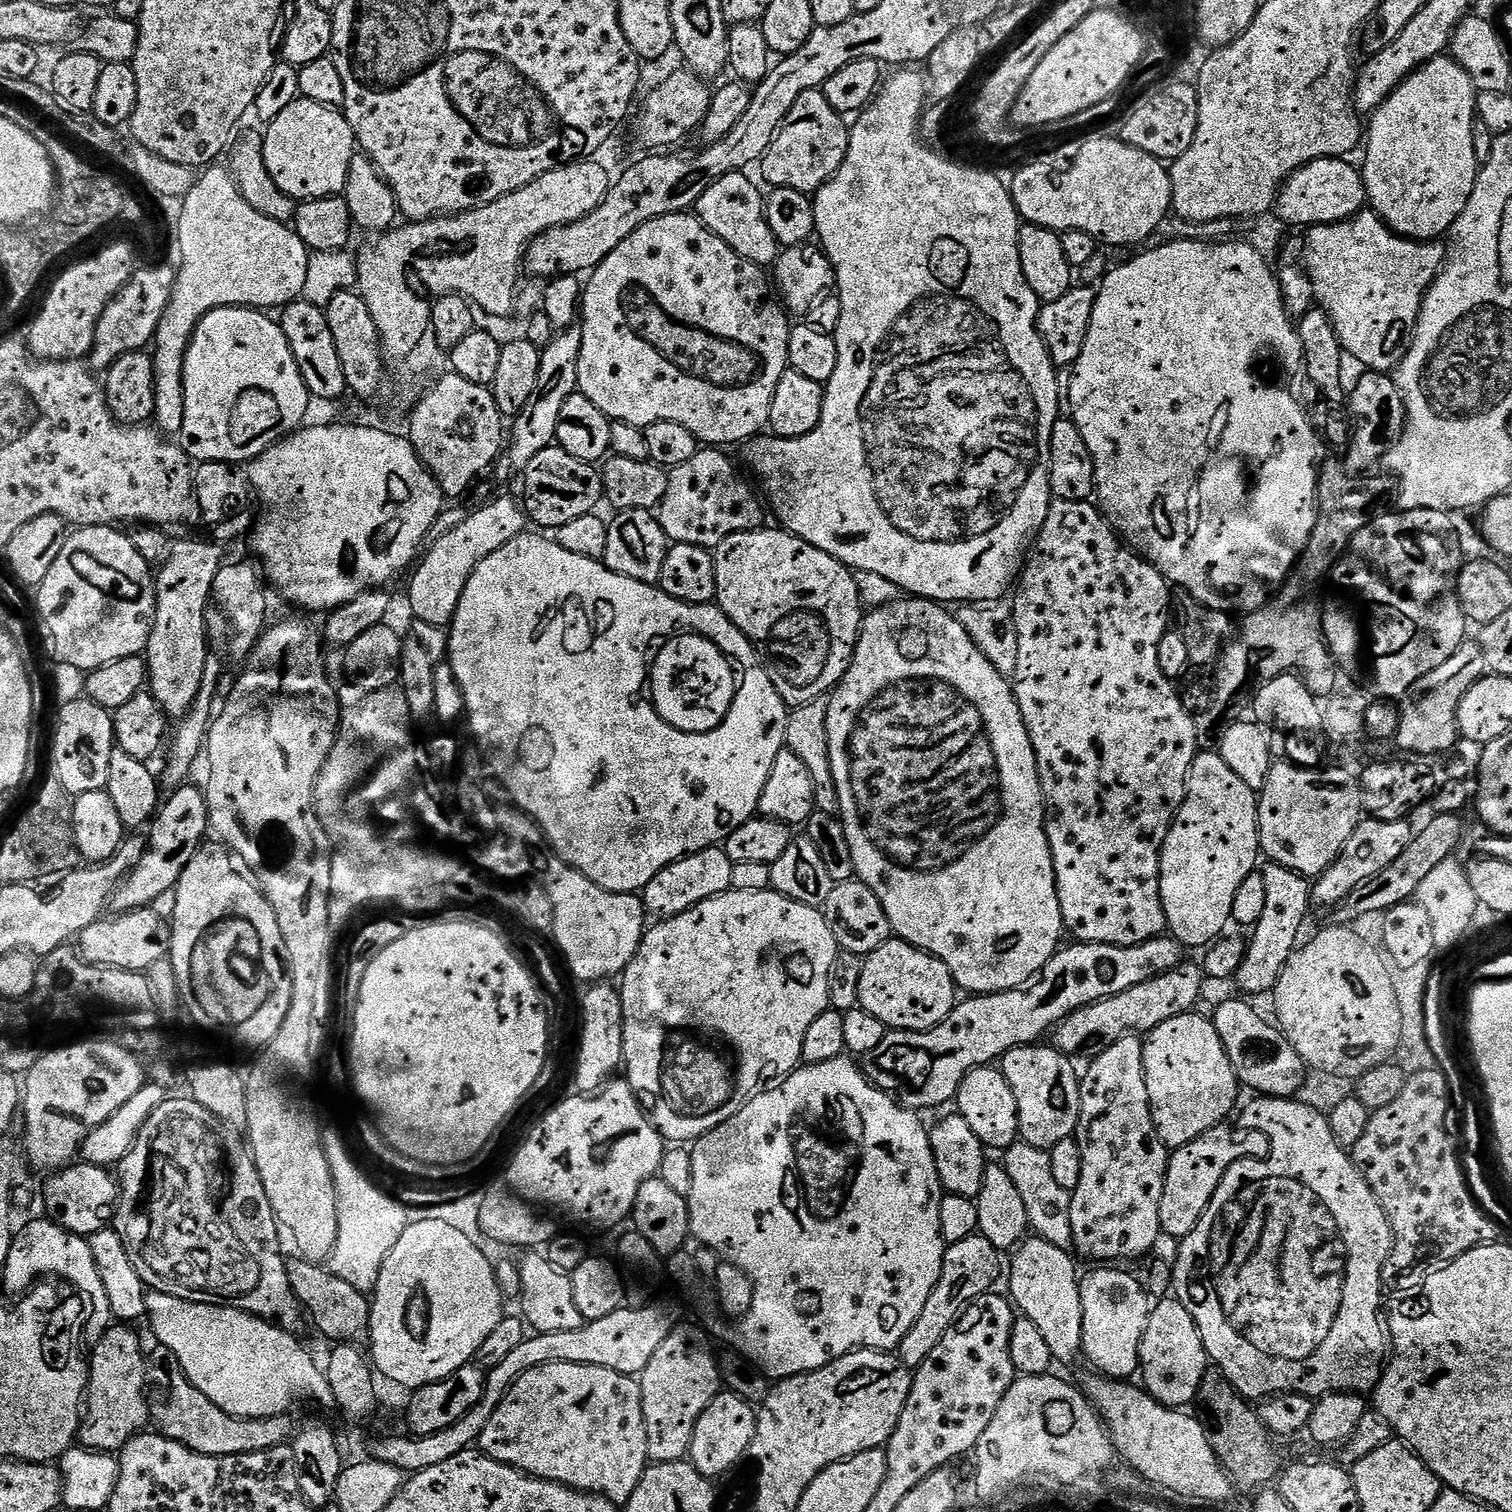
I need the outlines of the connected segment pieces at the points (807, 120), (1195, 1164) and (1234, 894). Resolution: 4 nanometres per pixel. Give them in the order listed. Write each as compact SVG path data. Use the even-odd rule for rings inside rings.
M823 91L804 92L802 98L794 102L790 114L786 114L784 125L777 130L768 153L759 161L758 169L772 188L814 194L842 166L848 149L849 131L845 117L826 102Z
M1228 1126L1211 1128L1206 1134L1194 1138L1169 1155L1166 1182L1162 1186L1162 1206L1158 1206L1161 1233L1172 1235L1178 1241L1187 1238L1210 1206L1226 1170L1230 1170L1230 1166L1234 1166L1234 1162L1241 1159L1242 1153L1253 1160L1268 1158L1272 1144L1266 1134L1248 1132L1245 1137L1240 1144L1239 1138ZM1240 1148L1244 1152L1240 1152Z
M1197 751L1194 762L1192 763L1192 769L1188 775L1188 792L1184 795L1184 801L1178 810L1172 828L1168 831L1168 837L1166 838L1164 849L1160 855L1160 897L1162 898L1162 906L1164 907L1166 928L1172 939L1177 940L1185 949L1207 949L1209 945L1225 935L1226 929L1224 929L1224 927L1229 927L1232 911L1234 910L1234 898L1238 898L1238 886L1242 886L1242 882L1246 882L1246 878L1252 872L1257 871L1258 864L1256 864L1256 859L1261 859L1262 856L1262 849L1260 847L1260 827L1256 821L1257 803L1257 793L1252 792L1250 786L1246 786L1246 782L1242 782L1242 778L1238 778L1238 774L1234 774L1234 770L1230 770L1230 766L1226 766L1226 762L1220 757L1219 751Z

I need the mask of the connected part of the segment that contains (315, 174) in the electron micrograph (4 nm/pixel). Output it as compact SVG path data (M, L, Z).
M303 98L290 102L290 106L271 120L264 132L266 170L270 170L270 178L274 178L278 190L297 202L341 195L346 186L346 174L350 174L350 162L357 155L356 135L343 111Z

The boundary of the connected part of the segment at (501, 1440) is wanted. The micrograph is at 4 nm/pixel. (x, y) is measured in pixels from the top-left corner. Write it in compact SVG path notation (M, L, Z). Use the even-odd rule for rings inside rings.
M570 1362L538 1366L519 1376L514 1386L510 1386L506 1398L502 1398L502 1406L494 1410L494 1418L482 1430L478 1448L485 1456L528 1476L565 1484L575 1492L601 1496L617 1506L627 1505L630 1494L638 1490L642 1474L650 1467L640 1381L618 1370L606 1370L606 1366Z

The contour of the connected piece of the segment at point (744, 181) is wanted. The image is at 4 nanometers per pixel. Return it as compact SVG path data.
M743 171L731 172L718 178L718 182L714 182L714 186L710 186L710 190L698 198L694 215L714 234L718 234L718 238L722 238L730 250L742 254L742 258L761 266L772 266L780 257L782 246L778 238L774 238L774 230L770 230L765 203L765 193L760 193L759 186L748 174Z

